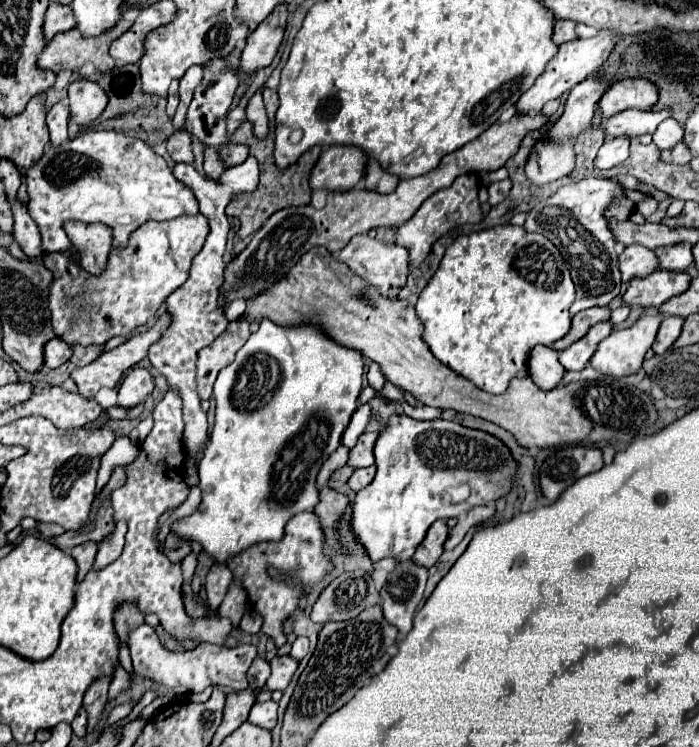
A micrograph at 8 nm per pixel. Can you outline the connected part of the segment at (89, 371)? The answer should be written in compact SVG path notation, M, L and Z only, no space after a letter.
M163 313L163 315L159 315L159 319L155 321L155 325L153 325L147 333L139 333L139 335L131 337L127 343L123 343L123 345L119 345L119 347L115 347L115 349L111 349L111 351L105 351L105 353L99 355L93 363L89 363L89 365L85 365L85 367L79 367L79 369L73 369L73 371L71 371L71 379L75 381L75 385L77 385L77 389L79 389L79 395L83 395L85 399L91 399L91 397L95 397L95 393L97 393L99 389L103 389L103 387L115 387L115 385L119 383L121 375L123 375L127 369L131 369L131 367L137 365L143 357L147 357L149 345L153 345L153 343L161 337L161 333L167 329L169 321L171 321L171 319Z

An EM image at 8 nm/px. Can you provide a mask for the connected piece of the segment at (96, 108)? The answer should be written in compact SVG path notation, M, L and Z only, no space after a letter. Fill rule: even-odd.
M77 79L69 85L69 113L77 125L87 125L101 115L107 105L105 89L89 79Z

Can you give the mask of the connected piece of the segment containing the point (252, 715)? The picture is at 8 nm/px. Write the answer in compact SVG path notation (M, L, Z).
M272 700L256 703L249 713L248 721L263 729L273 729L277 723L277 711L278 704Z

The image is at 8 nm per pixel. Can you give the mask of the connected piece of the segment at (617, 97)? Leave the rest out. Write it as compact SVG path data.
M625 79L611 85L601 97L599 107L603 117L611 117L625 109L651 109L657 103L657 87L647 79Z

